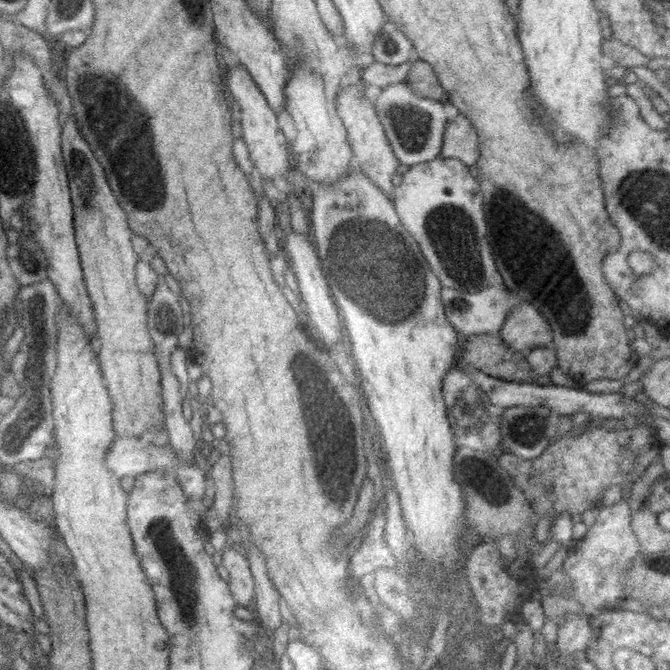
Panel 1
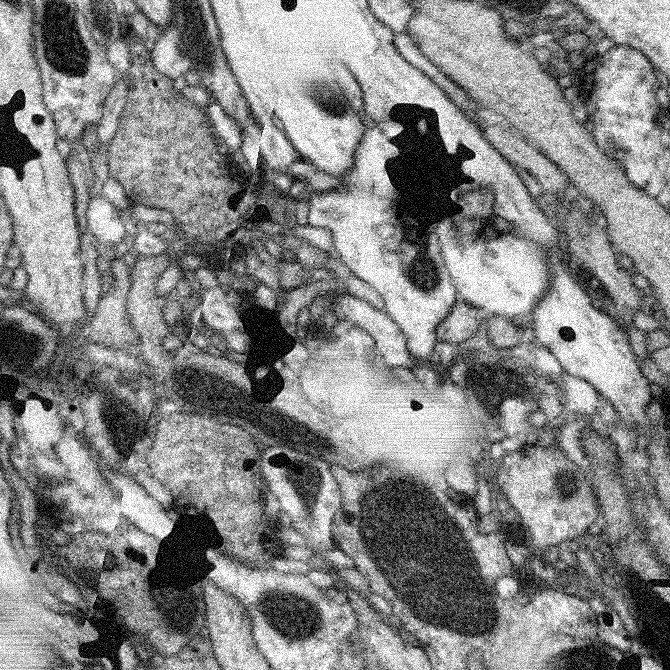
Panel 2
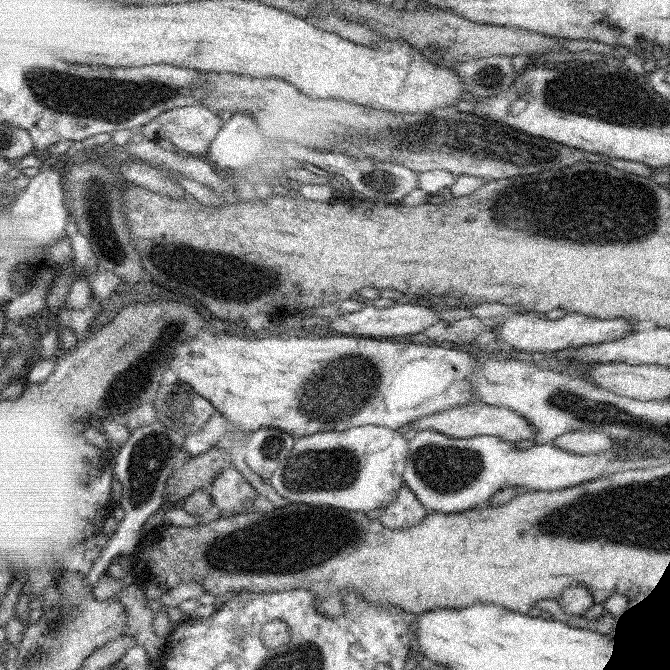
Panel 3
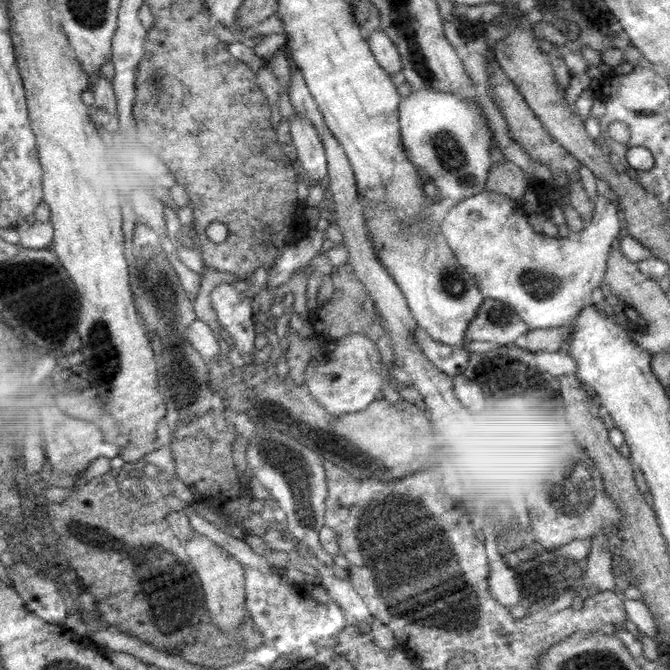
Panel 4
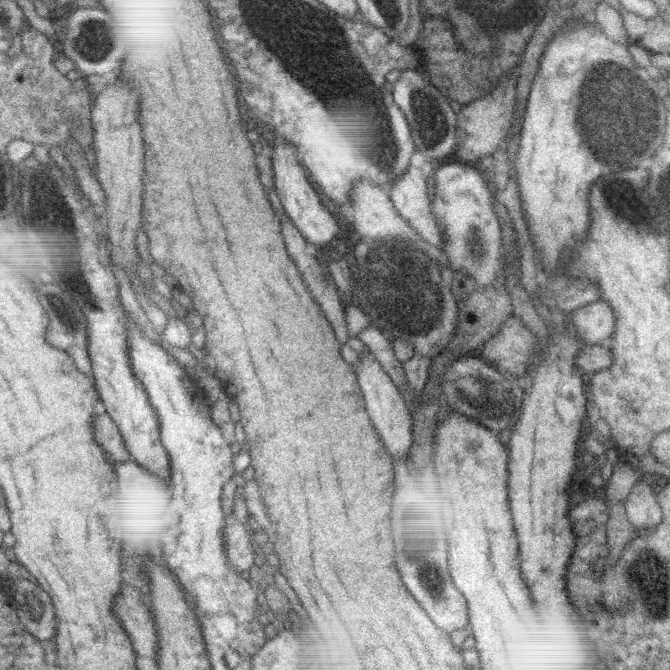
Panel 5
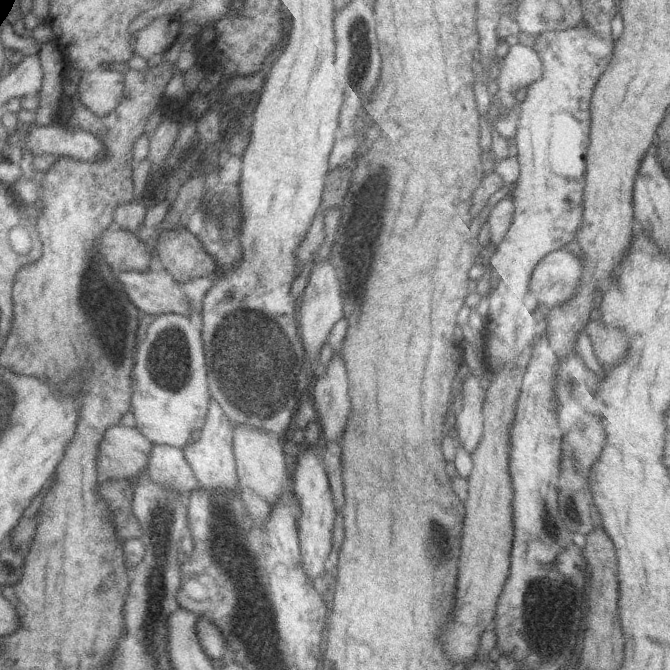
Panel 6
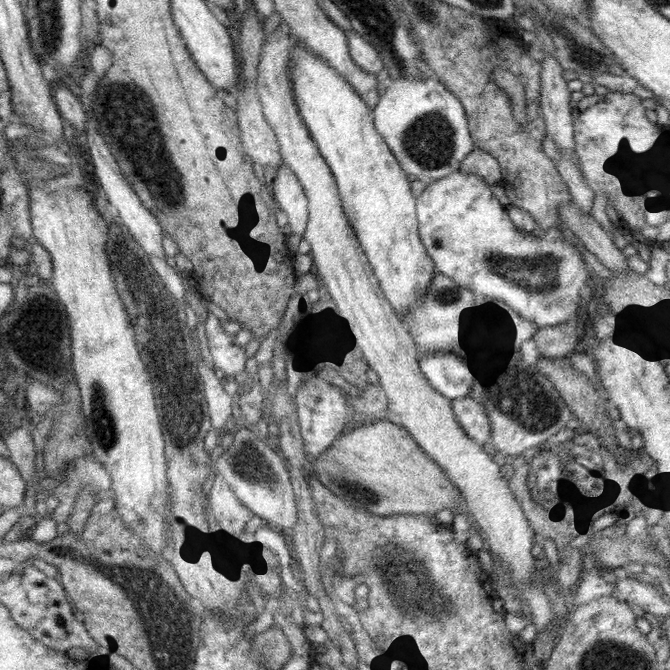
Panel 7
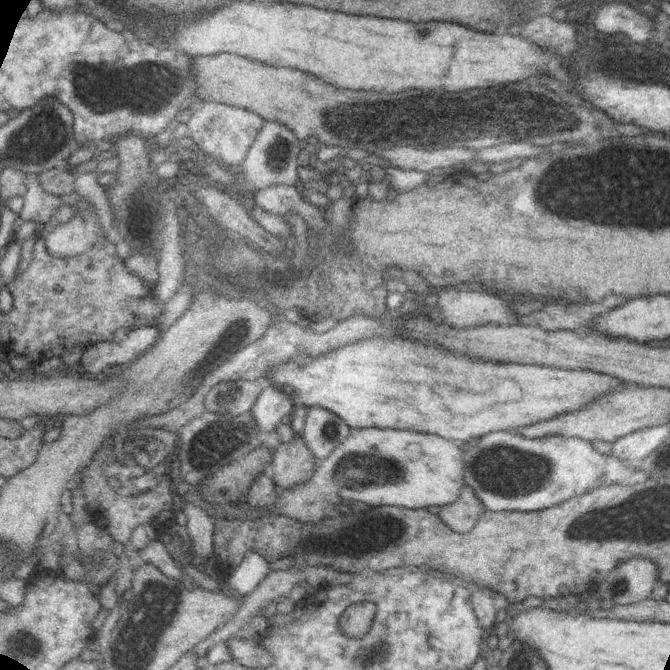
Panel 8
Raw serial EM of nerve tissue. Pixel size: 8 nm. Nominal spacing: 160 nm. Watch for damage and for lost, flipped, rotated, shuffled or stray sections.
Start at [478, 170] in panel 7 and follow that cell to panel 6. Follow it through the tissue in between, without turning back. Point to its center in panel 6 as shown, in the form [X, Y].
[123, 452]

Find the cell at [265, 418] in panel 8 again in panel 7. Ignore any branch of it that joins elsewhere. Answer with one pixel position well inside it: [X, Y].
[451, 376]

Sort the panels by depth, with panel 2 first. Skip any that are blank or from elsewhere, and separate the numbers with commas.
2, 4, 7, 8, 3, 1, 6, 5

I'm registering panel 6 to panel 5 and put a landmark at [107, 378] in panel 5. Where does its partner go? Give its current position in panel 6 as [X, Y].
[551, 422]

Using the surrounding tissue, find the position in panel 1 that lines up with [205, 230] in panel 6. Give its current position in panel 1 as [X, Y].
[475, 383]

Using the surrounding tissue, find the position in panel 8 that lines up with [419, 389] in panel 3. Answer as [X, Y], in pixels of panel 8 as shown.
[479, 399]

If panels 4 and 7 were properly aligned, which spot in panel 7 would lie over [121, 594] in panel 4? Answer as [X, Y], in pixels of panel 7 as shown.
[122, 620]

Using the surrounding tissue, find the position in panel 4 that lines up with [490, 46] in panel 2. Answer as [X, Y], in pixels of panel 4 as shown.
[526, 43]

